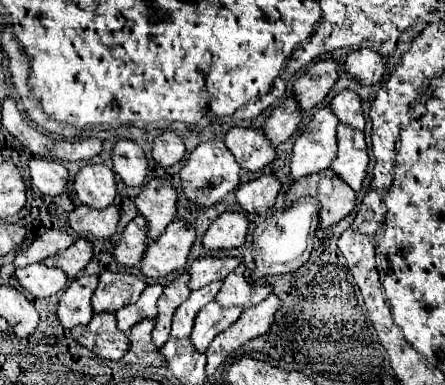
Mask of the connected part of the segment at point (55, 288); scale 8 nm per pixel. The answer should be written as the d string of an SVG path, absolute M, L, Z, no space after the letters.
M34 263L24 269L16 269L16 277L24 289L34 297L52 297L62 291L68 283L68 277L58 267L48 267L44 263Z

